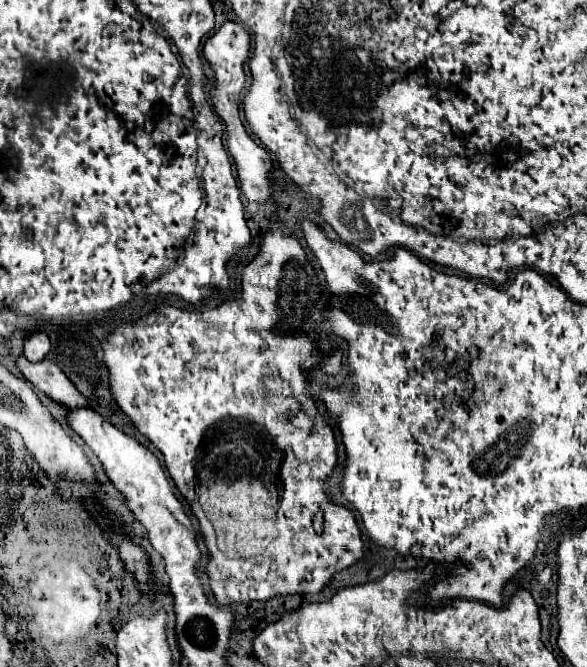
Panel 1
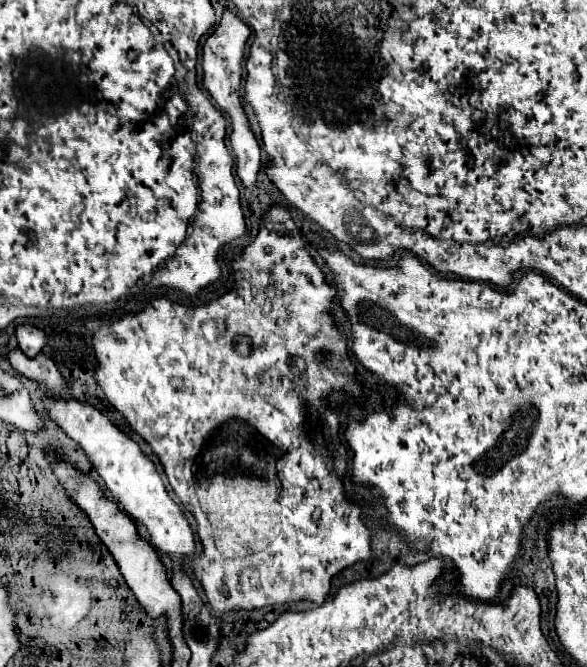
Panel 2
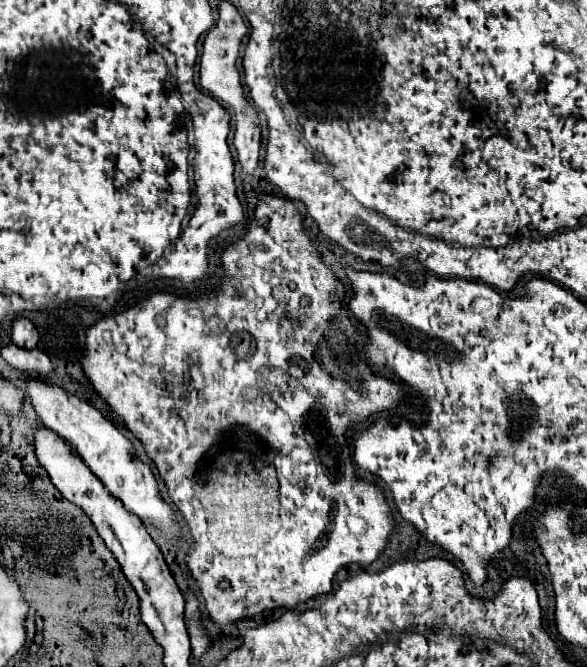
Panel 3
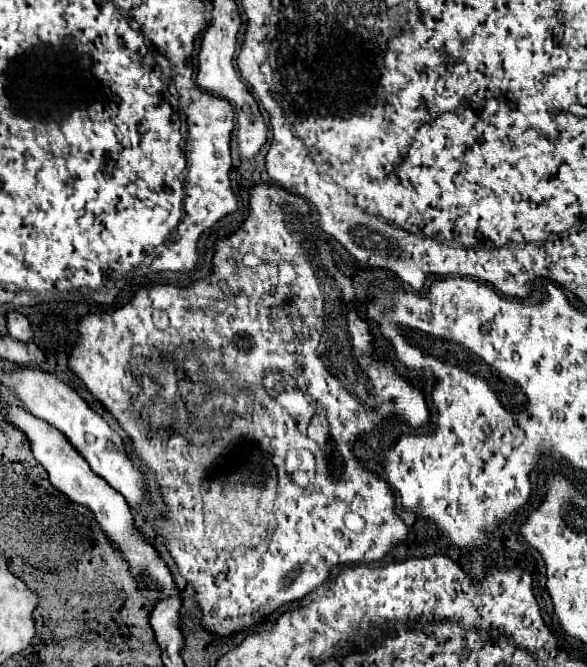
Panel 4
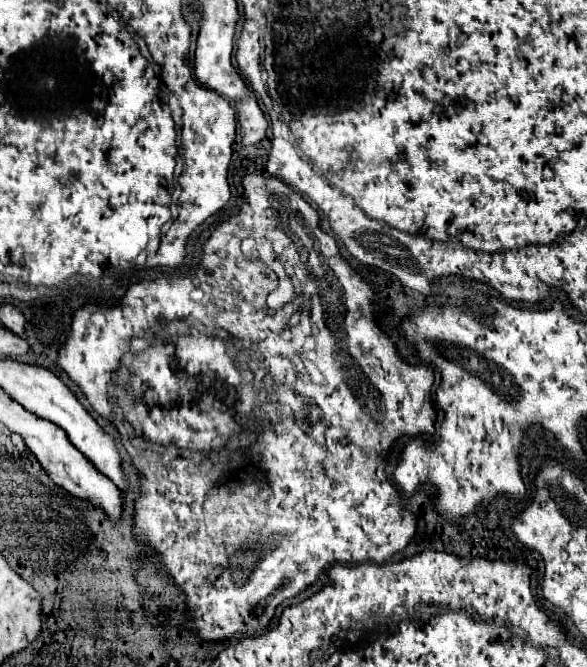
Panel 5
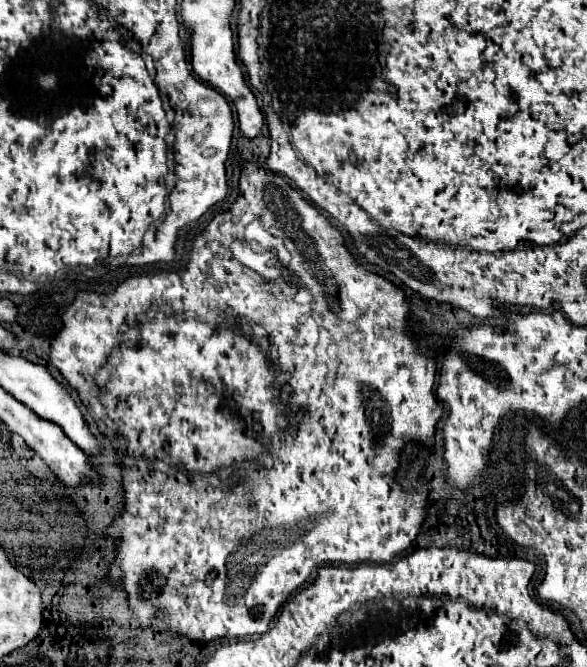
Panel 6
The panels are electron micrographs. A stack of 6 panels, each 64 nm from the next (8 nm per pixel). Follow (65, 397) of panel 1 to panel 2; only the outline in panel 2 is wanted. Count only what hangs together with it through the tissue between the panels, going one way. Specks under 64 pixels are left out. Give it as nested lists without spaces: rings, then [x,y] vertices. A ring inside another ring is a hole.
[[[12,350],[12,352],[8,352],[8,362],[18,374],[24,374],[30,380],[44,382],[52,394],[60,394],[62,392],[64,380],[60,376],[56,364],[48,356],[40,354],[40,356],[28,358],[28,356],[24,356],[24,352]]]

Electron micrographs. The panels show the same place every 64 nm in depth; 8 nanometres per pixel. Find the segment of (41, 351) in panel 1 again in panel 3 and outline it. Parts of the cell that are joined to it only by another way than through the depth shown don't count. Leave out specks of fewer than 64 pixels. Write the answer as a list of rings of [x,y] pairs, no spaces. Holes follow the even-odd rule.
[[[24,316],[14,318],[12,322],[12,342],[20,344],[20,348],[36,348],[38,344],[38,332],[32,326],[32,322]]]

